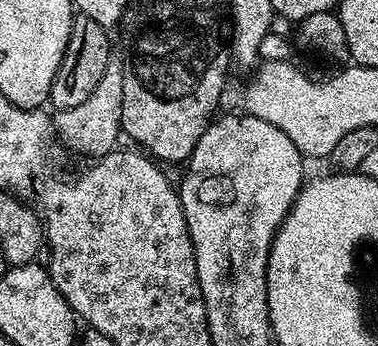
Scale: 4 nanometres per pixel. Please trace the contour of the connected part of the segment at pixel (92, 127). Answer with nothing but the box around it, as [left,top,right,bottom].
[53,59,124,159]

